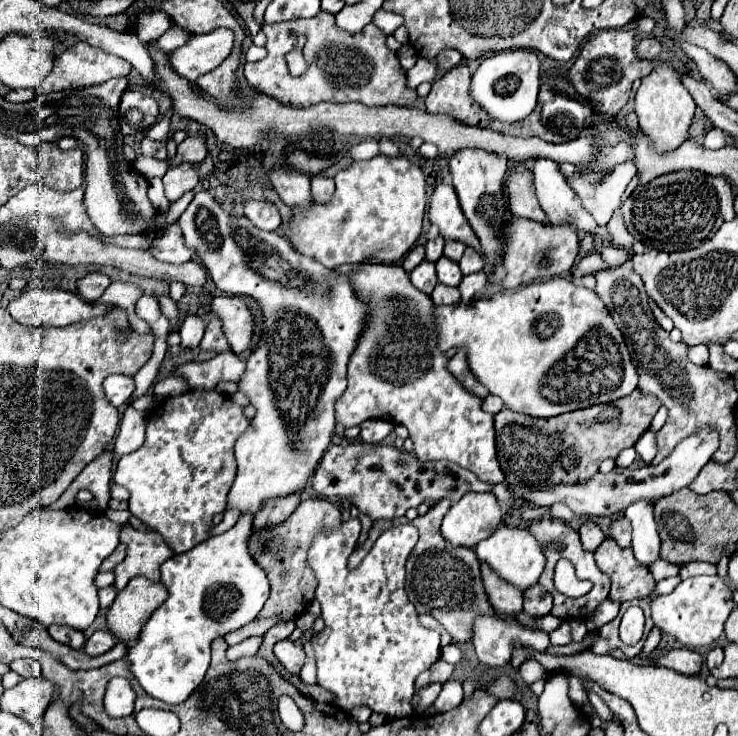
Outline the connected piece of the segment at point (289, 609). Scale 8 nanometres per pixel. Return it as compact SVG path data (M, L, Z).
M303 499L299 507L289 515L287 521L267 527L267 529L253 529L249 537L249 553L253 561L267 573L271 583L271 597L267 599L265 607L257 615L257 619L267 617L299 617L305 613L309 603L315 597L317 579L307 565L307 551L309 545L321 527L333 527L341 523L341 511L327 499Z

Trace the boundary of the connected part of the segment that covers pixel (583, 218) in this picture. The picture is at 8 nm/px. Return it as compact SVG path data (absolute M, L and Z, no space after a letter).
M531 159L533 183L537 189L537 199L541 209L547 213L549 221L571 221L577 231L585 231L591 235L599 235L601 239L611 243L611 235L605 225L597 225L597 221L581 209L581 201L567 185L565 177L559 171L559 165L549 159Z

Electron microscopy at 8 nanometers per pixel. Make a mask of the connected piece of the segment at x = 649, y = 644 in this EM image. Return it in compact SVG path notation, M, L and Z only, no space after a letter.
M653 627L647 635L647 641L645 641L645 647L643 647L643 653L639 657L649 657L651 651L659 645L659 639L661 639L661 631L657 627Z

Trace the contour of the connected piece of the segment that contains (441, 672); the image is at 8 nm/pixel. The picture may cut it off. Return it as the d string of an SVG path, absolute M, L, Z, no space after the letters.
M435 661L433 665L431 665L431 669L427 669L425 673L421 673L419 675L419 679L417 679L417 685L415 685L415 689L419 691L421 687L425 687L425 685L429 685L429 683L435 683L435 681L439 681L439 683L445 683L445 681L449 681L449 677L451 677L451 673L453 673L453 665L449 665L449 663L445 663L445 661Z

